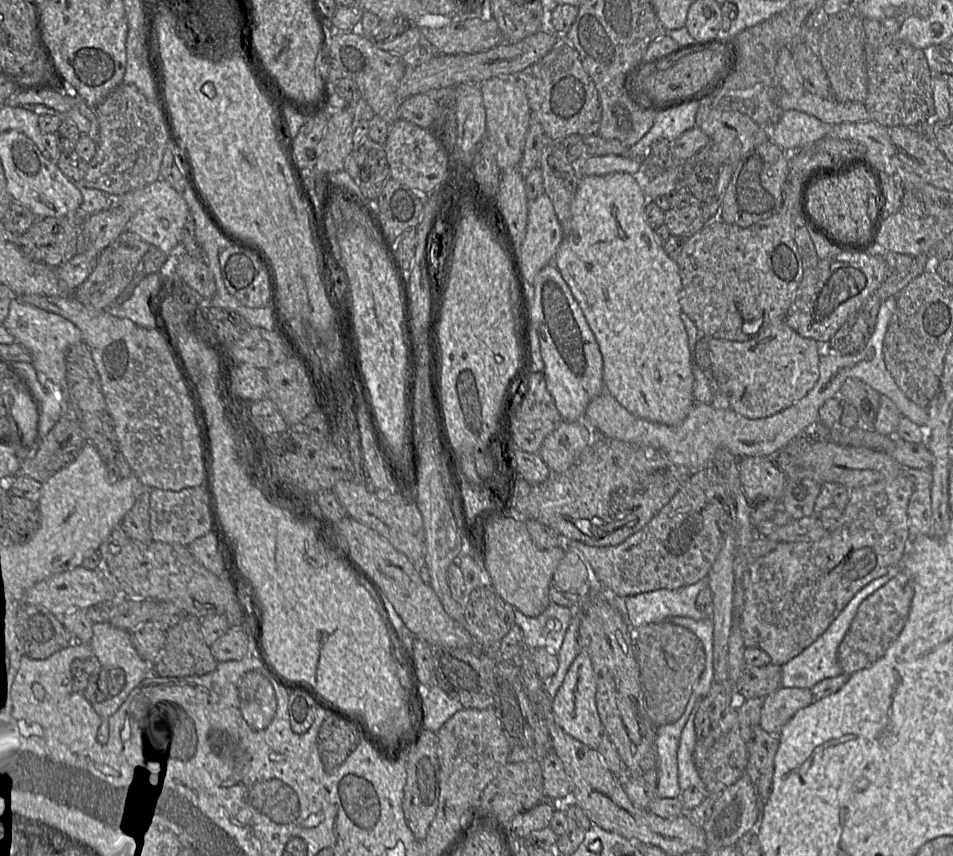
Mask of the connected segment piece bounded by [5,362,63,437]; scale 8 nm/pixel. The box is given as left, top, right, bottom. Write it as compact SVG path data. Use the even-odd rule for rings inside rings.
M14 362L5 365L15 371L29 387L39 408L38 434L46 436L62 418L63 395L60 388L42 373L37 373L32 363Z

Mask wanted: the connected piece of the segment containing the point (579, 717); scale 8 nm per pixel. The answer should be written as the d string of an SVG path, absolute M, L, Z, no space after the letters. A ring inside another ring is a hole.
M581 652L570 666L562 686L553 699L553 712L556 722L567 734L593 749L598 749L605 734L597 710L596 692L591 659L586 652Z

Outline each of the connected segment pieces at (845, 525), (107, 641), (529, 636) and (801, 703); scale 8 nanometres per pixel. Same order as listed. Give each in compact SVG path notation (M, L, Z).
M905 476L850 489L849 502L839 526L815 542L778 543L769 554L750 563L749 583L741 615L746 648L766 652L780 667L799 655L822 635L854 595L873 580L898 569L910 539L908 503L915 485Z
M92 622L92 638L88 643L100 662L101 666L104 667L119 667L125 671L126 674L126 682L122 689L116 694L118 695L123 689L125 692L129 693L136 688L146 677L152 675L153 667L152 664L144 660L139 653L137 652L136 648L134 647L130 631L118 628L110 624L109 622Z
M552 602L537 618L528 617L515 609L515 623L523 631L525 647L530 650L546 648L554 654L561 649L573 617L574 609Z
M780 687L764 698L759 727L772 735L779 735L795 713L815 701L810 689Z

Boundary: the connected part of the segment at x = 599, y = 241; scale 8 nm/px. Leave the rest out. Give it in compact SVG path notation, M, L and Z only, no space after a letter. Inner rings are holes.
M616 172L579 179L571 204L570 233L565 235L553 264L559 270L595 336L603 357L605 389L635 416L675 426L682 423L696 404L693 397L692 356L685 326L680 318L679 268L664 251L645 220L647 198L638 175Z

